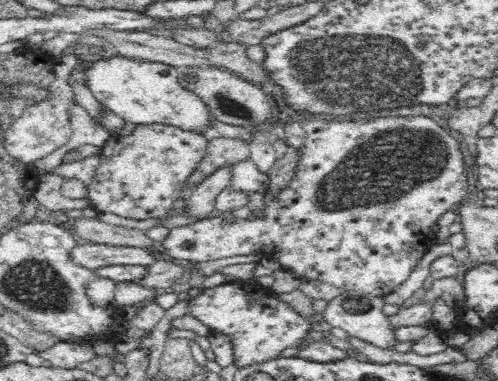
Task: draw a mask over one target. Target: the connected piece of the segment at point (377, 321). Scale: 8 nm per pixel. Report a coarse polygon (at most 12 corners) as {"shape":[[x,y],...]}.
{"shape":[[344,292],[322,312],[332,327],[383,349],[398,342],[384,298],[368,296],[367,312],[344,310]]}

